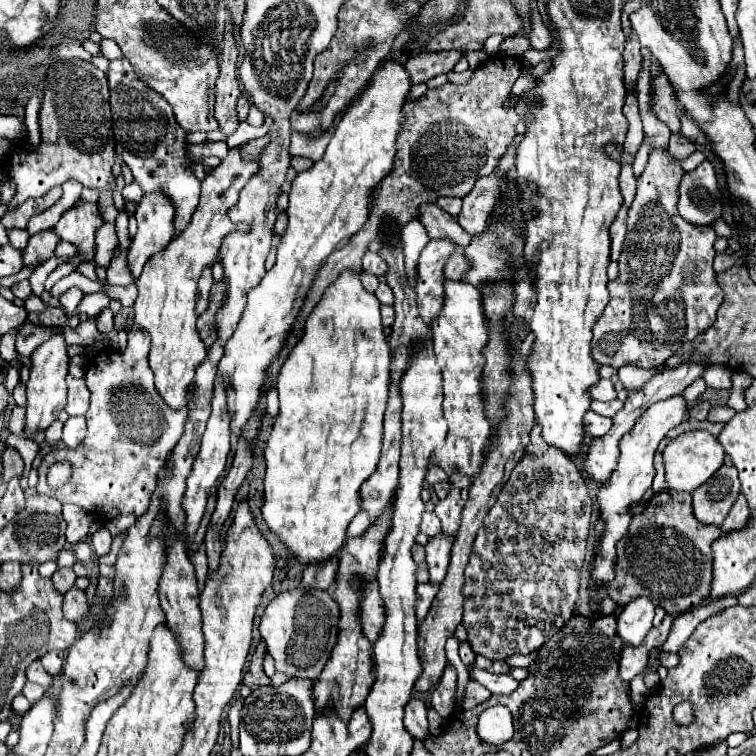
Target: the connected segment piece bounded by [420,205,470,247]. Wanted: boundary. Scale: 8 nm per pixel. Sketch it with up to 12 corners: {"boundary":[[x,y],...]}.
{"boundary":[[426,205],[420,221],[430,239],[450,239],[458,247],[470,235],[438,205]]}

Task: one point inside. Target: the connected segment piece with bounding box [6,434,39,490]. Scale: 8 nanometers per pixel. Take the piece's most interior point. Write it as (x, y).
(27, 448)

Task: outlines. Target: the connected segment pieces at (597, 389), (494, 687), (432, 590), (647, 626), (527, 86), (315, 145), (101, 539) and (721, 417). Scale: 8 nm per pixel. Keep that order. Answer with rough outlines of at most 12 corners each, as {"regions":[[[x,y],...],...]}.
{"regions":[[[610,379],[594,385],[596,401],[612,401],[616,393]],[[470,667],[470,677],[490,693],[512,693],[520,687],[512,675],[494,675]],[[438,585],[416,587],[416,619],[428,615]],[[636,597],[618,615],[618,635],[640,645],[652,629],[654,605]],[[520,75],[512,87],[519,96],[535,87],[536,78]],[[334,127],[320,139],[292,133],[290,153],[318,161]],[[106,527],[94,533],[92,547],[98,557],[112,547],[112,535]],[[716,405],[708,413],[708,421],[730,421],[734,409]]]}

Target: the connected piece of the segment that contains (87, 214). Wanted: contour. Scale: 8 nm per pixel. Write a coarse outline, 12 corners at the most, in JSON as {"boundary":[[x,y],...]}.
{"boundary":[[76,203],[52,231],[78,247],[74,263],[94,261],[104,219],[94,203]]}

